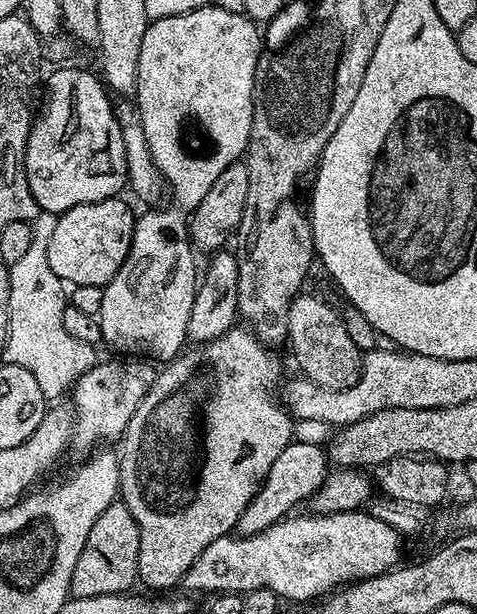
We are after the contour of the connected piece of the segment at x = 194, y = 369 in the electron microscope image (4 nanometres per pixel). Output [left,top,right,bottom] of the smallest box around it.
[117,325,296,592]

